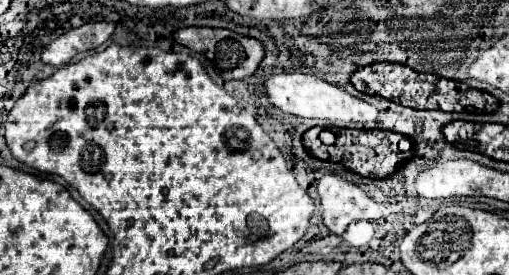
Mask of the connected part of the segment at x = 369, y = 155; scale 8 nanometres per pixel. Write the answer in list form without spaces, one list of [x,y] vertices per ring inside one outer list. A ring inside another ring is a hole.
[[[319,127],[309,129],[303,135],[303,145],[307,151],[317,159],[327,159],[335,163],[343,163],[347,169],[359,173],[361,177],[371,179],[385,179],[397,171],[397,167],[403,167],[403,163],[409,161],[409,157],[399,149],[399,141],[405,139],[401,133],[395,131],[365,131],[365,129],[337,129],[337,141],[333,145],[325,145],[319,141]]]

